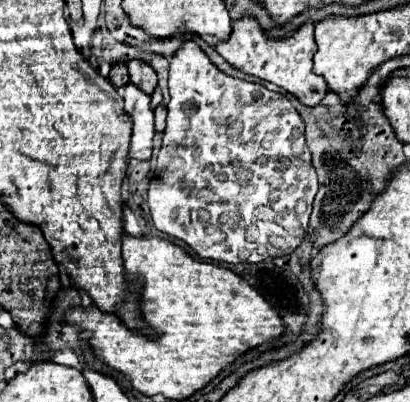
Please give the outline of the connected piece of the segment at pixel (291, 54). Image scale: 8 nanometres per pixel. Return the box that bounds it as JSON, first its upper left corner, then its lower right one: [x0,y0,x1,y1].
[216,18,328,106]

